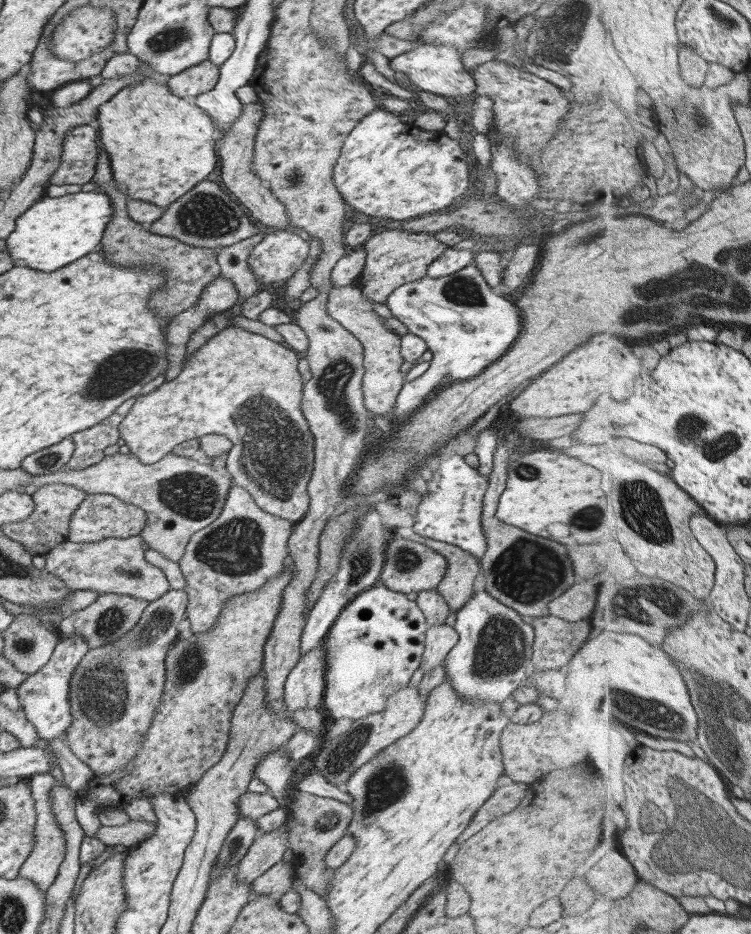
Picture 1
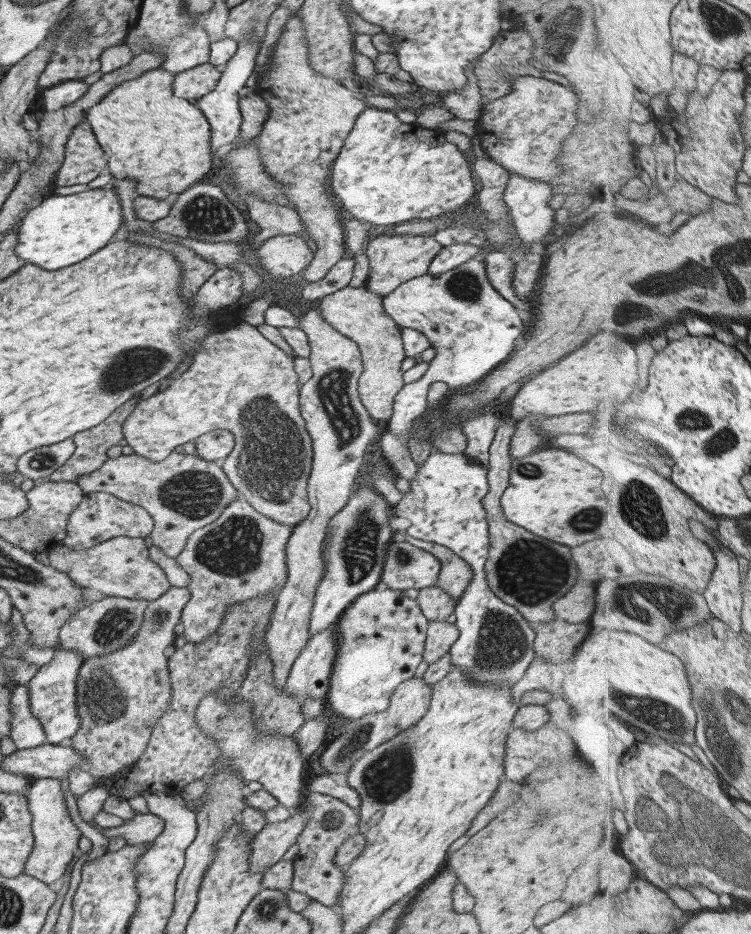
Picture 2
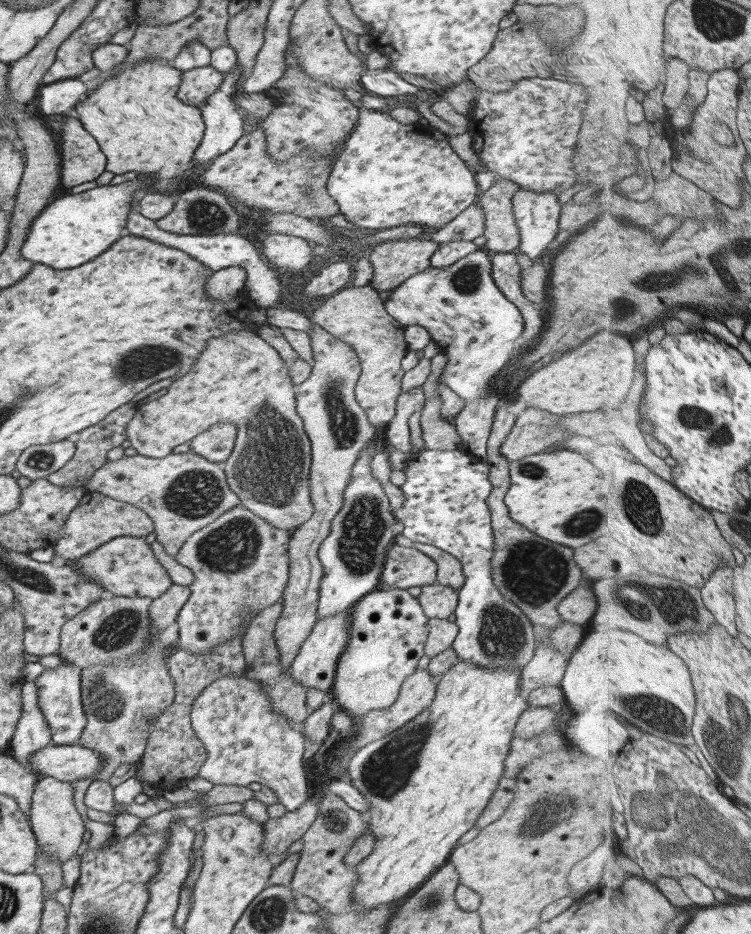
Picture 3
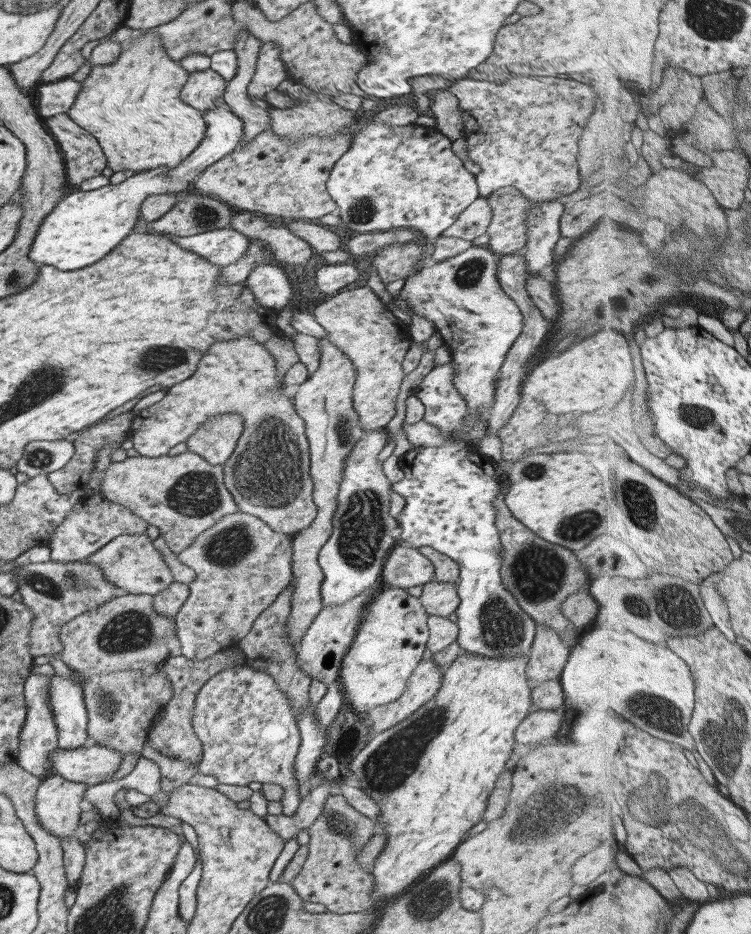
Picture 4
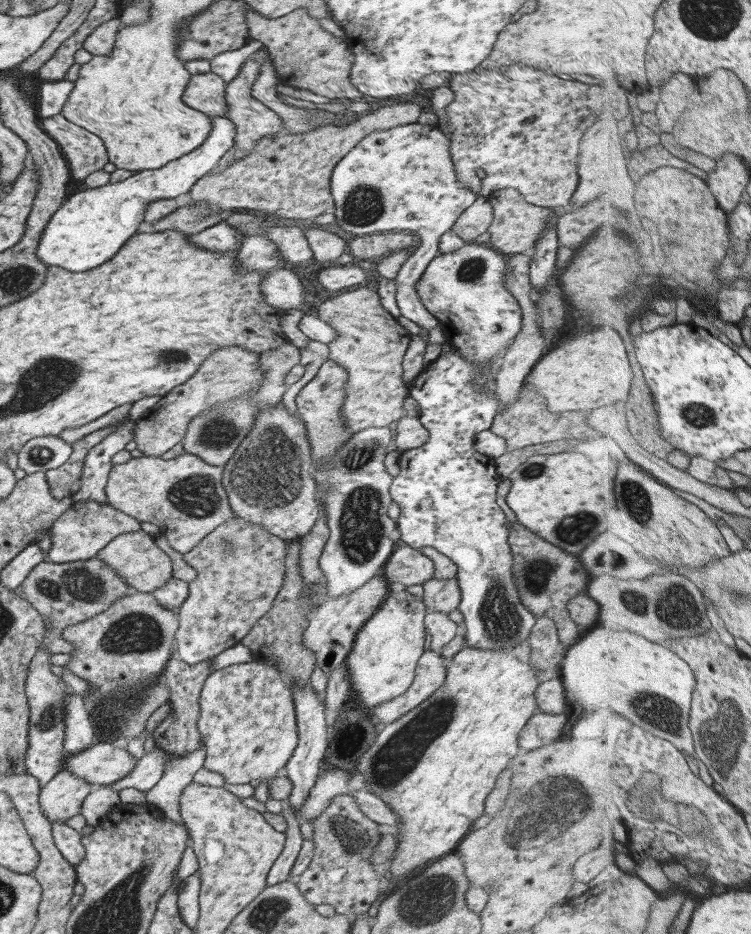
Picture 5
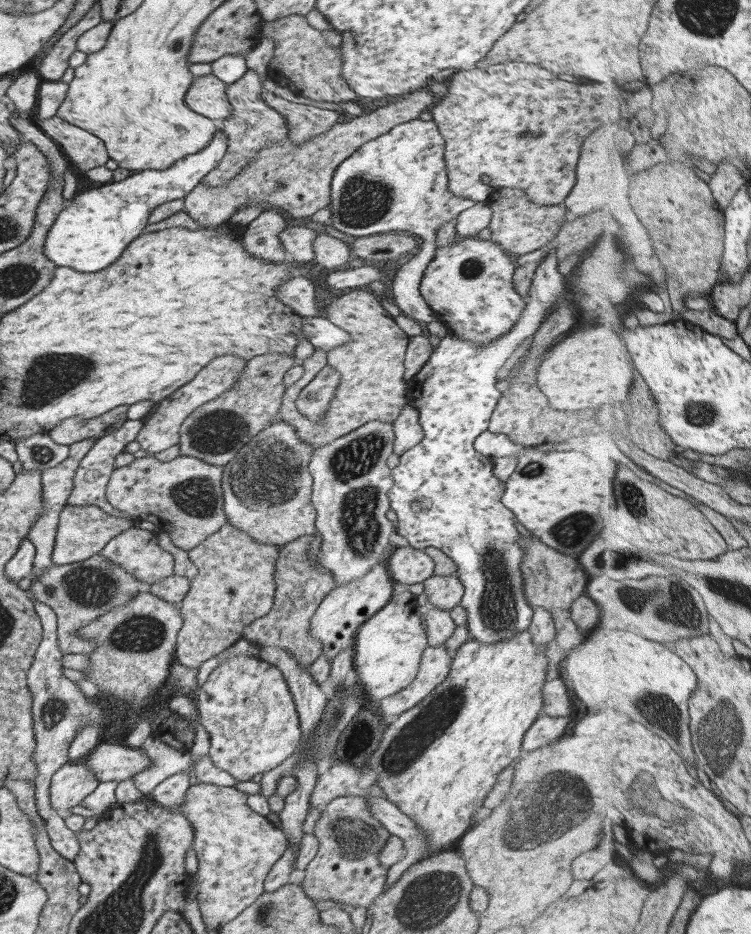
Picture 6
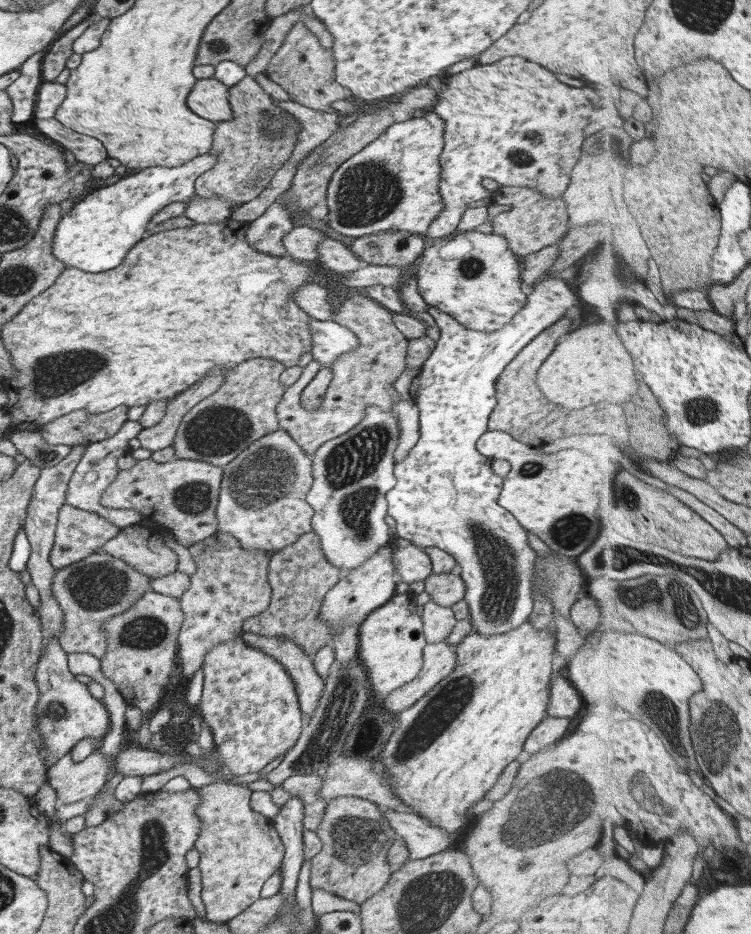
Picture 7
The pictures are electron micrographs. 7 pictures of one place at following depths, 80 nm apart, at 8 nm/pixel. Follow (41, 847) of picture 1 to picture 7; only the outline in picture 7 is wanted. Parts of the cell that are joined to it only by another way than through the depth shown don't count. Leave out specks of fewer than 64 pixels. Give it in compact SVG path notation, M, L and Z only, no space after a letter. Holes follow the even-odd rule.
M97 749L81 762L73 762L67 756L63 760L59 758L46 772L57 804L70 804L95 796L107 780L108 763L107 756Z

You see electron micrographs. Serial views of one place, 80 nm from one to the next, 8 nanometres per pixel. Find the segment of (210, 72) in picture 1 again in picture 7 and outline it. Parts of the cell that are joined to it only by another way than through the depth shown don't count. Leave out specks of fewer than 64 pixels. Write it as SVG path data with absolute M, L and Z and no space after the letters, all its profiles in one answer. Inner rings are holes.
M215 77L196 79L186 98L186 106L193 114L214 122L220 127L232 117L228 89Z

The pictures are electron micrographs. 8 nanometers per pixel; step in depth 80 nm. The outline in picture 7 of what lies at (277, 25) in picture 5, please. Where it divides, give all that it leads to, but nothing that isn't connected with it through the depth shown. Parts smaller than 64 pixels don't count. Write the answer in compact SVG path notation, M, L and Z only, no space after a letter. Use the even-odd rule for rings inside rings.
M295 22L285 34L282 45L269 60L263 74L279 84L289 96L289 101L299 106L336 113L329 110L329 104L348 97L348 90L334 81L334 58L332 50L323 48L317 37L303 24Z

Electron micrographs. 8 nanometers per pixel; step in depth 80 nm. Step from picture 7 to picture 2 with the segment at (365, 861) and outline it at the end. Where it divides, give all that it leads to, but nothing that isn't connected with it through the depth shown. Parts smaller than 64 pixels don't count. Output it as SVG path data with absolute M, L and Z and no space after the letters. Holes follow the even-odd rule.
M306 790L300 807L307 815L307 822L303 831L295 837L294 845L298 849L291 853L293 864L290 889L336 910L338 894L343 886L343 873L333 864L333 856L346 838L355 834L359 812L335 798Z

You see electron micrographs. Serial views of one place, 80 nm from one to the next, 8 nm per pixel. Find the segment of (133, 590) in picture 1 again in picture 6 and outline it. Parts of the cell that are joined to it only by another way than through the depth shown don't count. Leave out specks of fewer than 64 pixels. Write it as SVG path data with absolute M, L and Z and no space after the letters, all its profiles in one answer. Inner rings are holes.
M135 525L111 538L100 550L99 554L121 566L129 572L131 577L141 581L147 588L153 583L163 580L163 578L172 576L174 569L172 555L157 546L156 537L156 532L139 529Z

